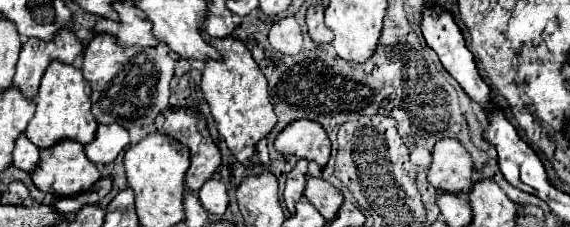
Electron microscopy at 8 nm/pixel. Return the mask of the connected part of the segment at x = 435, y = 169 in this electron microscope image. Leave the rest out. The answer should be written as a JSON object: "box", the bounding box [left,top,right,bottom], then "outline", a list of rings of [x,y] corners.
{"box":[428,138,474,192],"outline":[[[442,138],[432,150],[428,182],[444,192],[468,192],[472,188],[474,164],[456,138]]]}

